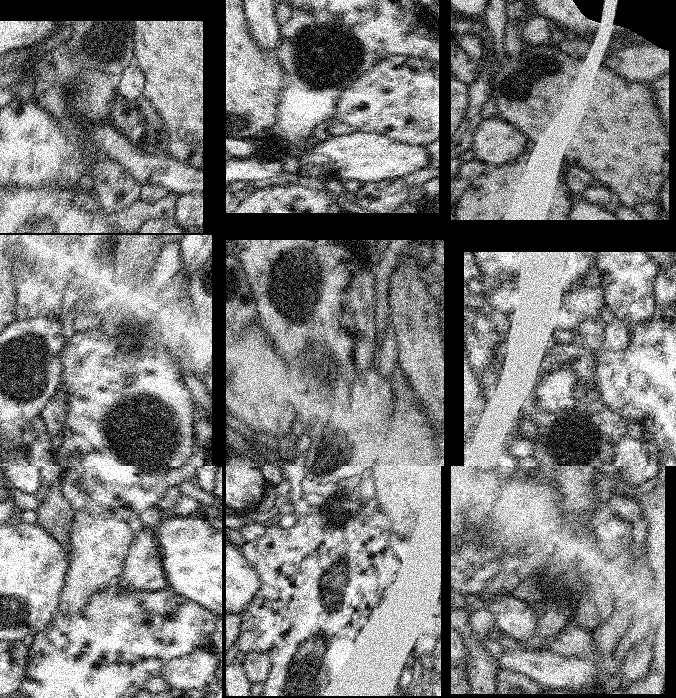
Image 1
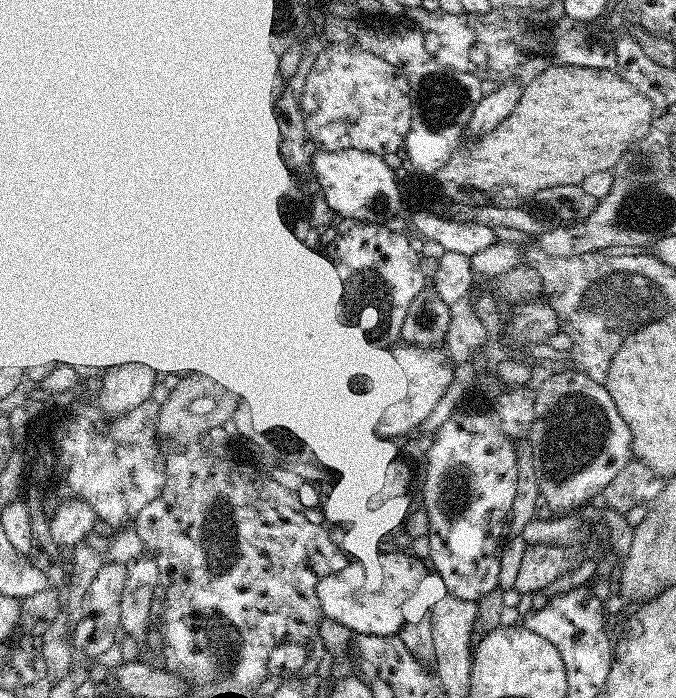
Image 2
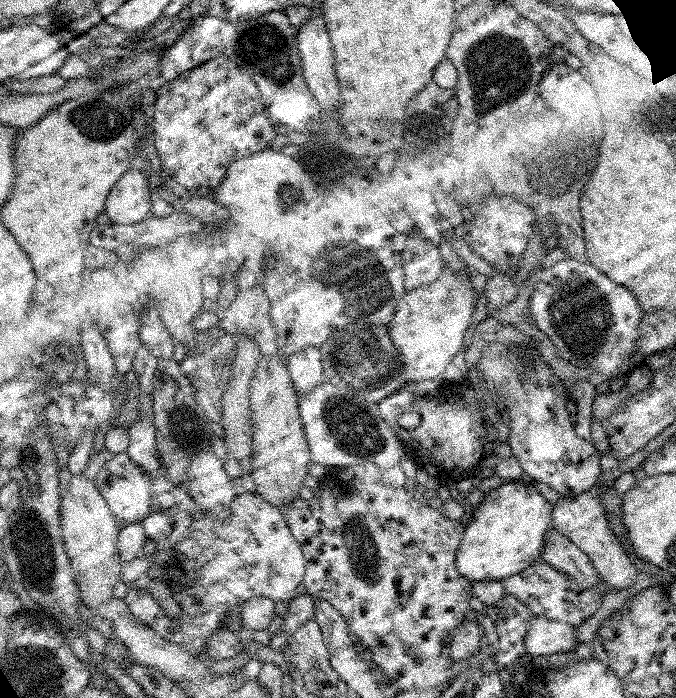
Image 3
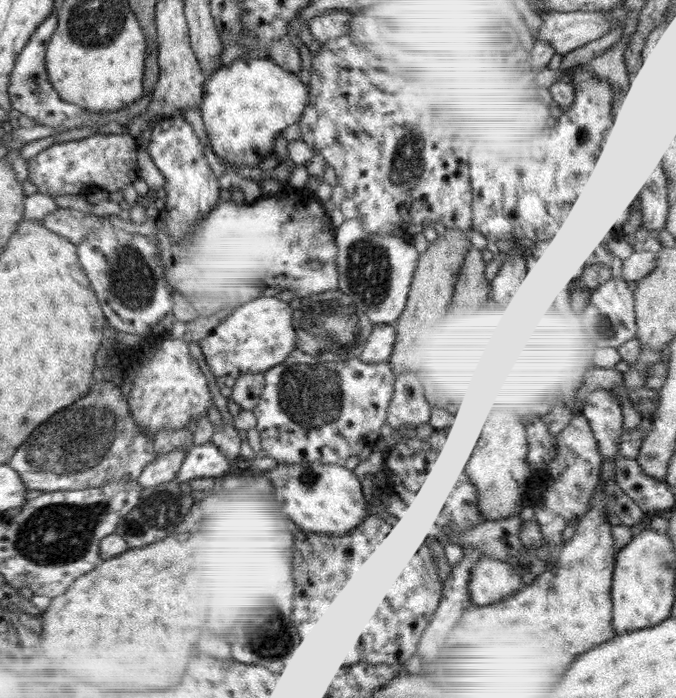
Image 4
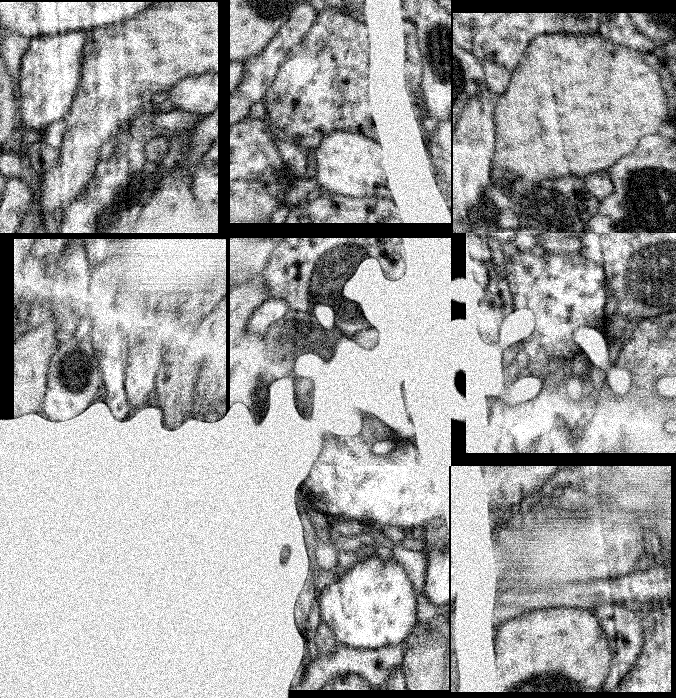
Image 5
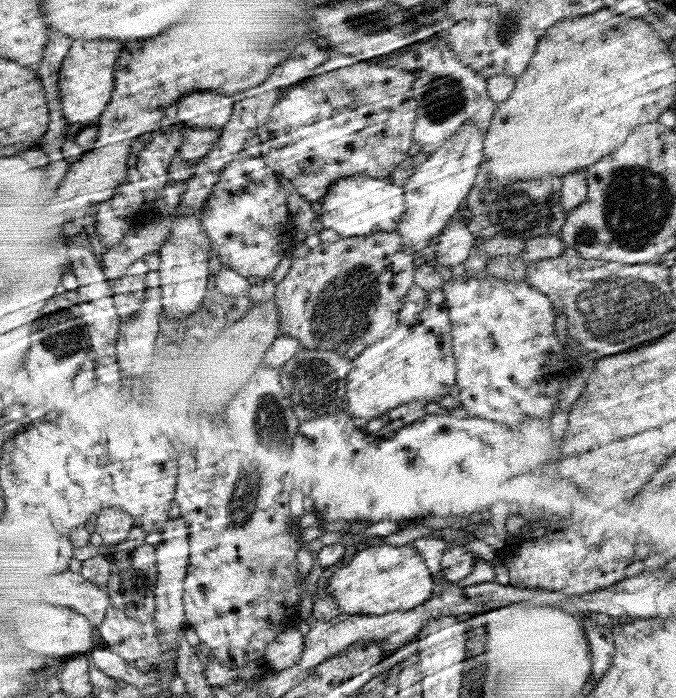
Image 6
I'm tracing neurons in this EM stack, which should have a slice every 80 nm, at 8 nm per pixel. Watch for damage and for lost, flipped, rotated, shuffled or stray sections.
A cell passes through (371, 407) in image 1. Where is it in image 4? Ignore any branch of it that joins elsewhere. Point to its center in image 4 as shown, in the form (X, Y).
(377, 346)

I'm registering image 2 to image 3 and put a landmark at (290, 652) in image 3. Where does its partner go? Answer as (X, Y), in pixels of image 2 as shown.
(81, 587)

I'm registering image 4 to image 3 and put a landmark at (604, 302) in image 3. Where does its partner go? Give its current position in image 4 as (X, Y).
(102, 272)

